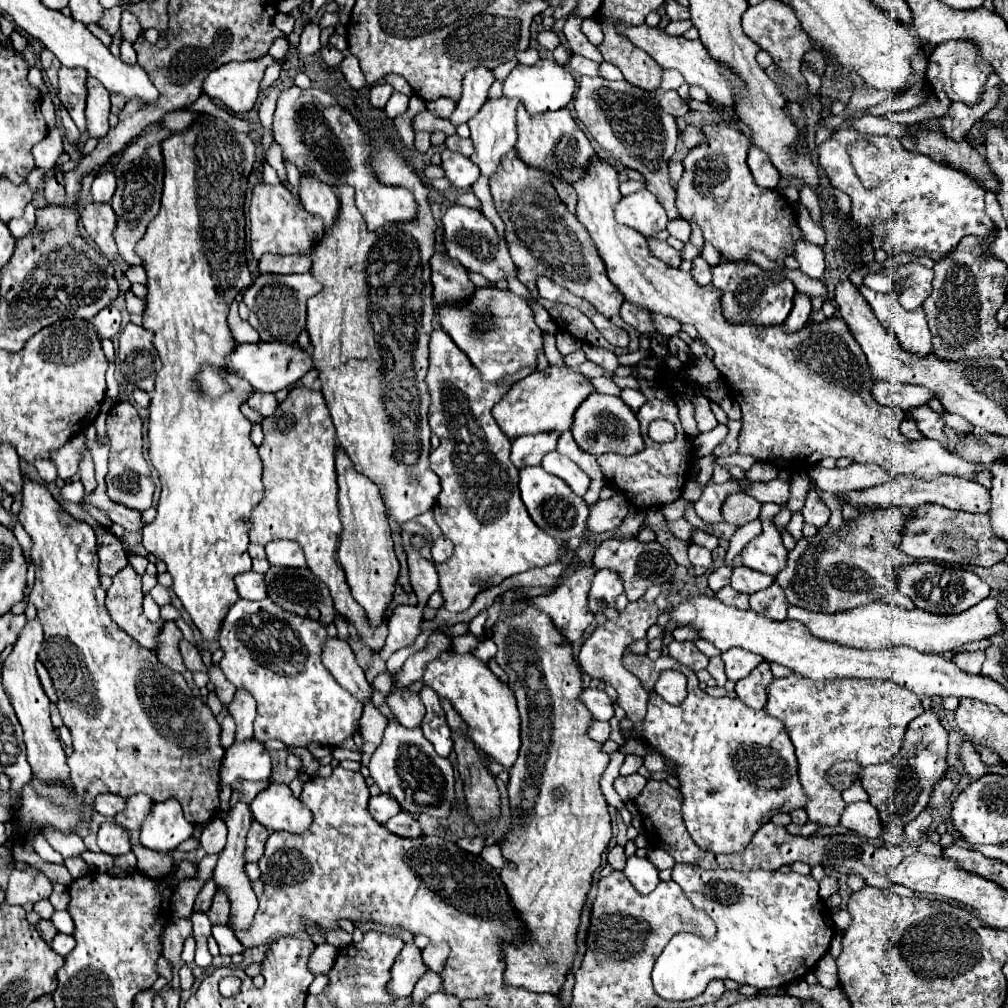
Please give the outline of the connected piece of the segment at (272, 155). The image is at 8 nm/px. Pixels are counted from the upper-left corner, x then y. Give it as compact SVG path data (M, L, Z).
M272 143L270 149L268 149L268 155L266 155L268 163L276 169L276 173L280 175L280 179L286 179L286 169L284 169L284 163L282 163L282 153L280 153L280 145Z

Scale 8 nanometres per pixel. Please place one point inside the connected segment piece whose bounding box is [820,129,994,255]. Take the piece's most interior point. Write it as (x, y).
(930, 205)

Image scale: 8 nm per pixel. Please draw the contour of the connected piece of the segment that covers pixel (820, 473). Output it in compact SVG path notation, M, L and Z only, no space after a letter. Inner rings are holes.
M852 463L844 469L826 469L818 465L818 467L812 467L808 475L820 491L832 491L832 493L862 491L868 487L876 487L884 481L890 481L890 475L872 463L866 463L866 465Z

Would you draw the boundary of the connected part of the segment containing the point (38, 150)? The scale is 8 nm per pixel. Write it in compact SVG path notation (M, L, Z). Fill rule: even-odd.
M52 129L46 135L46 139L40 141L38 145L34 145L34 149L32 149L36 167L40 167L44 171L50 171L62 153L64 153L64 145L60 129Z

